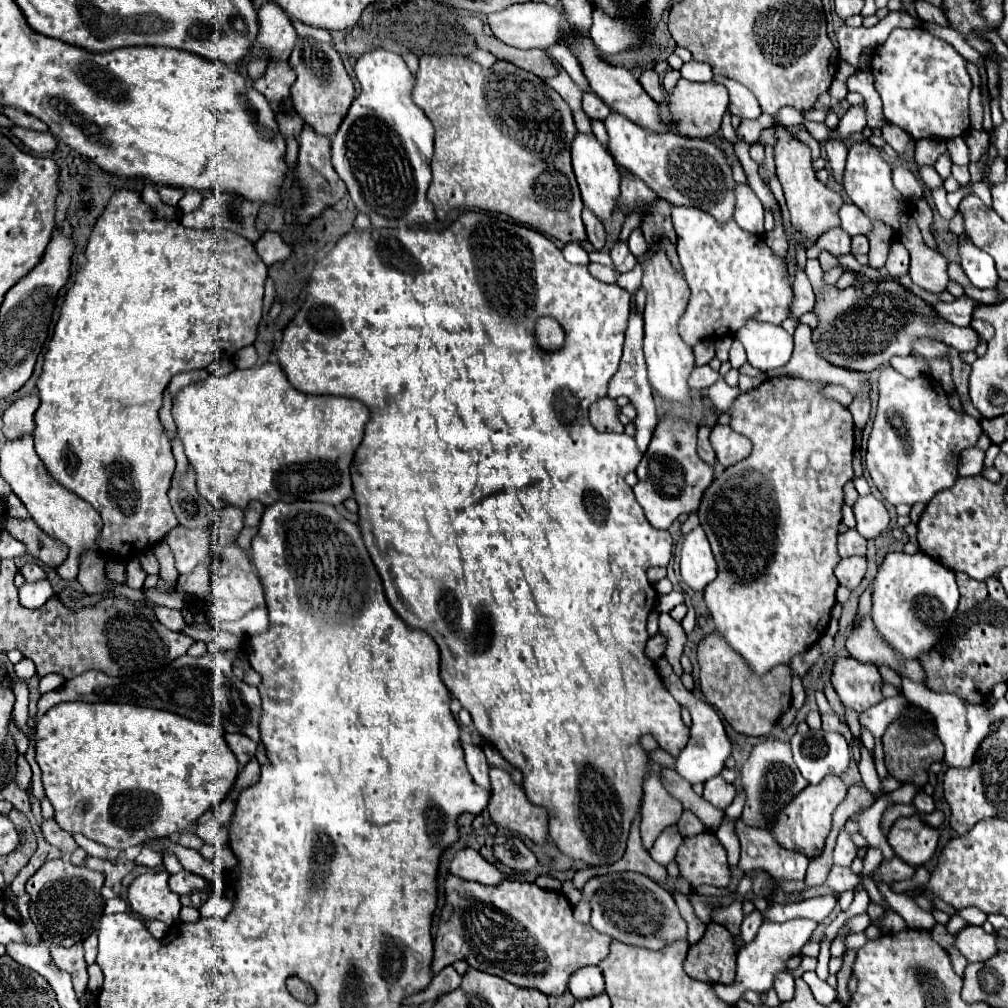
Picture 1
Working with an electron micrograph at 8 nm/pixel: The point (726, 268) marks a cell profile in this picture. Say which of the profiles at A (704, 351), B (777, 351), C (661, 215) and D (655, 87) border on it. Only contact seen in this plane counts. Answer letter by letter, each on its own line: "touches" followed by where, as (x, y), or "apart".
A: touches (704, 337)
B: touches (757, 319)
C: touches (672, 225)
D: apart

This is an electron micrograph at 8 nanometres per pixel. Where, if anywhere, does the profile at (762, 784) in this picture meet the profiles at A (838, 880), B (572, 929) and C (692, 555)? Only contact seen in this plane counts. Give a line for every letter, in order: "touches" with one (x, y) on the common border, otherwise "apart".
A: apart
B: apart
C: apart

